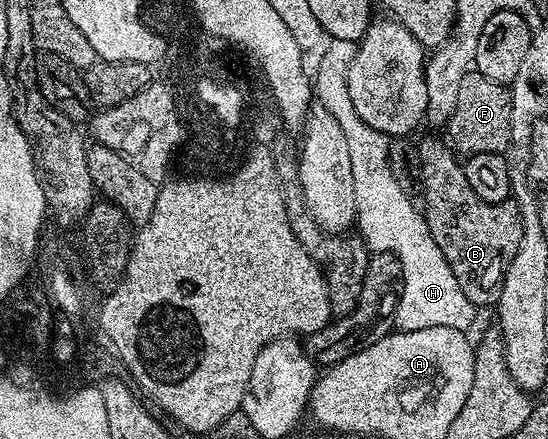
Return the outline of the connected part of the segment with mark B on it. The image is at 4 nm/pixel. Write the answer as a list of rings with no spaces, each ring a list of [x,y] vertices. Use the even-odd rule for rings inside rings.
[[[437,139],[420,140],[419,143],[419,179],[421,175],[421,183],[425,186],[425,221],[463,293],[467,293],[469,300],[478,308],[488,303],[490,306],[496,304],[501,295],[501,283],[524,241],[521,209],[512,198],[502,203],[480,199],[475,189],[467,185],[462,160],[442,143]]]

